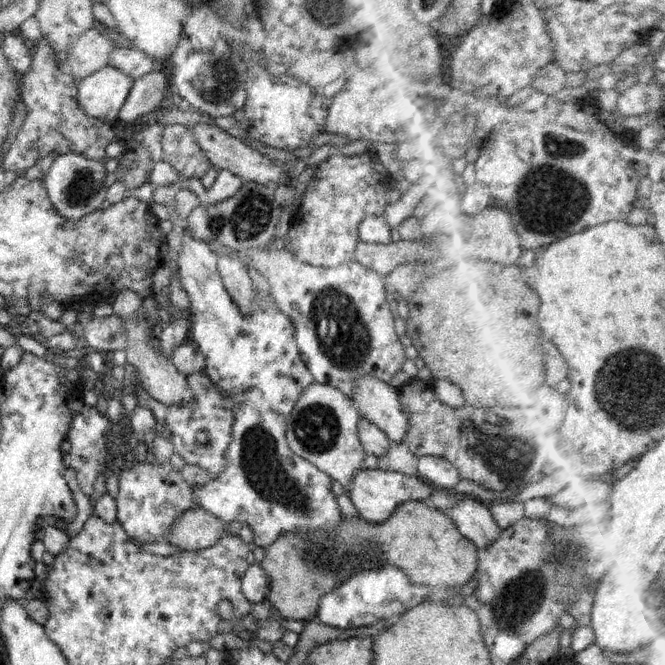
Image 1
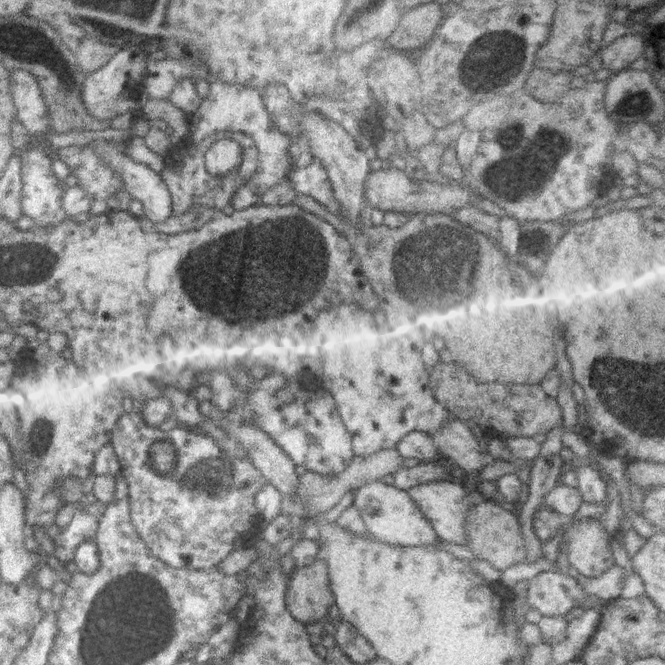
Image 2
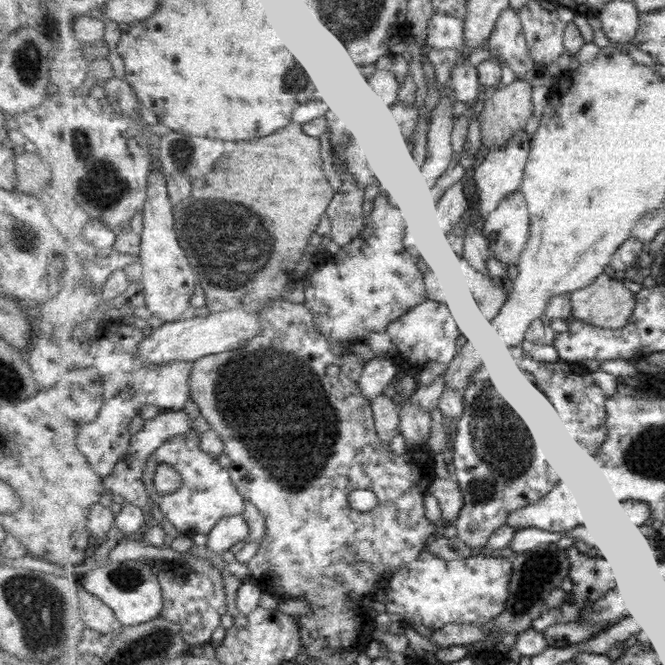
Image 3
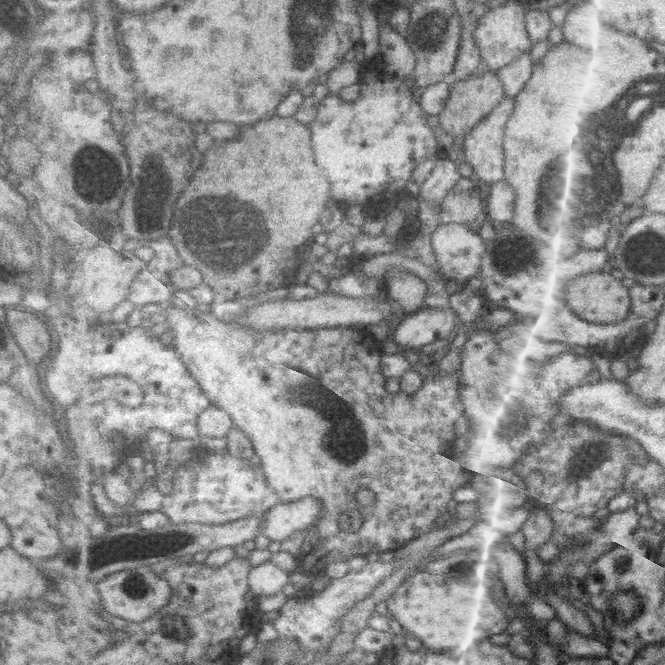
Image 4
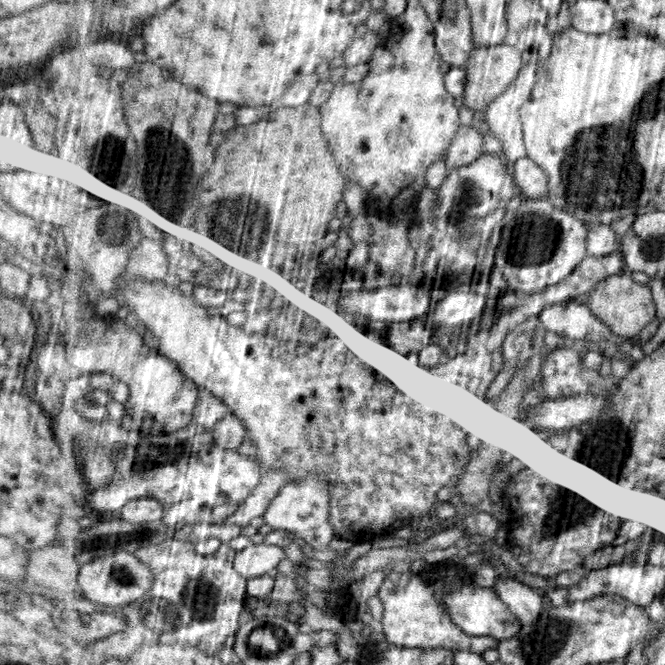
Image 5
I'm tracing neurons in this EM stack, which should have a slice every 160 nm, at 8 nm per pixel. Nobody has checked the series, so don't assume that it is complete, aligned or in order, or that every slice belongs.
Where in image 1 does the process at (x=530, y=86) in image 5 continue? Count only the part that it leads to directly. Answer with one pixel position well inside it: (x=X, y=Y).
(x=373, y=494)

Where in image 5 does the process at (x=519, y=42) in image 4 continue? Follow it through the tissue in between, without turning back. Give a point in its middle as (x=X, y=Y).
(x=523, y=12)

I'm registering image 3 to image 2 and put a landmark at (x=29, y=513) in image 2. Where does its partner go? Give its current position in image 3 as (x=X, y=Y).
(x=566, y=605)

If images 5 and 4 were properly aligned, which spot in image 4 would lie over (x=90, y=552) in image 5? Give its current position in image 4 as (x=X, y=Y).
(x=103, y=559)

